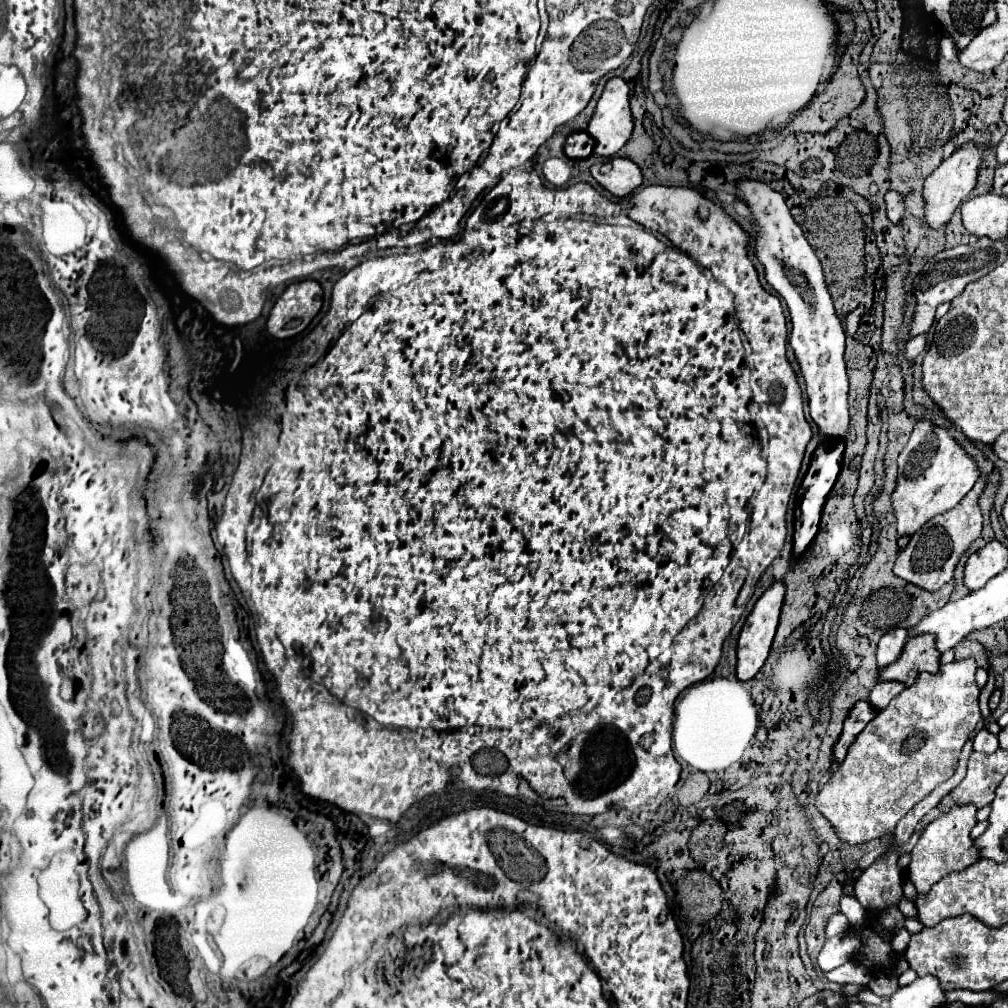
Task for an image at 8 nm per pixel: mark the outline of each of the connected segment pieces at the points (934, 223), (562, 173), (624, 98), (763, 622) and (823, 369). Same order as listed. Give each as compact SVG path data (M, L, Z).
M973 140L965 142L927 176L925 188L923 188L923 196L925 196L925 220L927 220L927 224L931 228L945 226L951 220L951 216L957 210L957 206L975 188L981 162L983 162L983 158L985 158L985 154L989 150L991 150L989 144L979 144L979 142L973 142Z
M549 158L543 164L543 174L553 186L563 186L569 180L569 166L565 164L563 158Z
M611 78L599 98L589 122L589 134L595 138L595 154L617 154L633 132L633 114L629 104L629 86L623 78Z
M777 580L775 584L771 584L765 594L755 602L755 608L753 612L747 616L745 624L743 624L743 630L741 630L741 636L739 636L739 642L737 642L737 678L739 680L751 680L759 670L761 666L765 664L767 660L767 654L771 650L771 642L775 638L775 630L777 630L777 624L779 624L779 614L781 614L781 608L783 608L783 602L785 602L785 582L783 580Z
M741 180L739 194L747 202L757 224L757 258L765 266L765 278L771 288L787 302L791 312L793 328L789 344L795 350L795 358L807 384L811 418L819 426L823 440L845 438L849 428L849 382L843 358L843 328L827 292L821 264L779 192L757 180Z

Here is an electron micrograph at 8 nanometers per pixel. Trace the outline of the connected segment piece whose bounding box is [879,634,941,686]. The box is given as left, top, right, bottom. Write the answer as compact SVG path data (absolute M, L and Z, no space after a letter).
M917 634L911 636L905 644L903 656L883 670L879 670L881 680L899 680L905 686L911 686L921 672L939 672L941 654L935 648L935 636Z

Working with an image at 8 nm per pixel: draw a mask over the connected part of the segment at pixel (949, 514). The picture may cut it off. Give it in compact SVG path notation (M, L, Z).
M981 476L977 480L977 484L965 494L965 498L951 510L937 514L935 518L931 518L919 532L915 532L909 540L909 544L905 546L905 550L901 550L893 572L923 588L923 590L939 590L943 584L947 584L953 578L955 566L959 562L959 558L963 556L963 552L969 548L971 542L975 542L981 536L981 528L983 528L983 516L981 516L981 508L977 504L979 496L983 494L987 486L987 478Z

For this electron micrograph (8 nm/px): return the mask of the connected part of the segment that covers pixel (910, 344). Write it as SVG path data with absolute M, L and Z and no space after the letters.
M920 334L907 342L905 346L905 355L907 359L913 360L916 356L921 354L925 349L927 343L927 334Z

